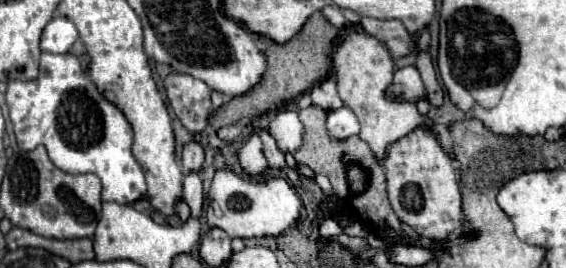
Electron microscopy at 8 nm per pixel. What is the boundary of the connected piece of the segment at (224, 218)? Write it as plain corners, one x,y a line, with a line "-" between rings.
227,169
215,173
207,197
209,197
209,207
213,211
211,215
215,215
215,219
209,217
209,227
219,227
229,237
241,237
241,239
265,237
265,235
277,237
299,219
303,209
299,195
287,183
287,179
277,177
259,183
257,179
245,175
239,177

